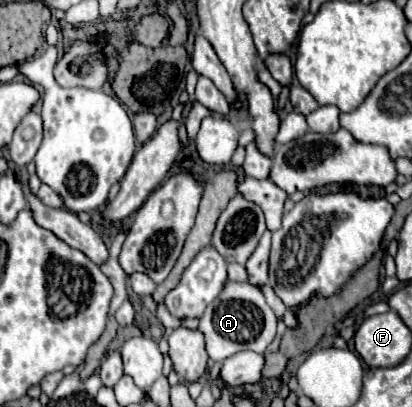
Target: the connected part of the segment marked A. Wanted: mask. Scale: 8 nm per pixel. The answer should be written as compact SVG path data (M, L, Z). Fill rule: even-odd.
M228 281L226 287L224 287L224 291L208 305L206 313L200 317L200 327L198 327L198 329L200 329L200 331L204 333L204 337L206 337L206 351L208 351L210 359L214 359L214 361L224 361L224 359L228 359L230 355L240 353L240 351L246 351L246 349L256 351L256 353L264 353L266 347L272 343L272 339L274 339L274 335L276 335L276 315L274 315L274 311L266 305L260 287L250 285L250 283L232 283L232 281Z

